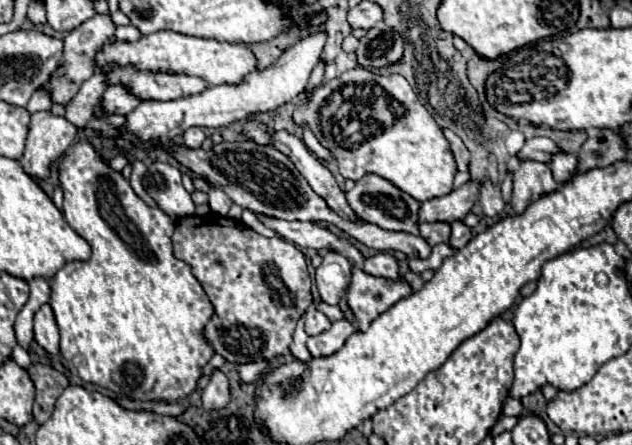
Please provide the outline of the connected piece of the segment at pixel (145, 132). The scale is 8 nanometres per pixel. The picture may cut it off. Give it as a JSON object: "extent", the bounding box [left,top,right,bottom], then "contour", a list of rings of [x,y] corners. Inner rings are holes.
{"extent":[114,31,326,153],"contour":[[[316,31],[304,39],[300,39],[296,45],[286,49],[282,57],[276,59],[276,63],[268,69],[250,73],[240,85],[218,85],[208,87],[206,91],[182,99],[170,99],[170,101],[154,101],[154,99],[142,99],[140,105],[126,115],[126,123],[118,129],[118,135],[114,137],[114,143],[124,153],[132,149],[146,149],[154,151],[156,147],[164,145],[166,141],[172,141],[176,137],[182,137],[182,133],[188,127],[222,127],[234,121],[248,119],[256,113],[266,113],[270,109],[278,109],[284,103],[294,101],[306,87],[308,77],[312,69],[318,63],[318,57],[322,53],[326,35]]]}

